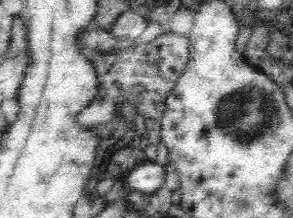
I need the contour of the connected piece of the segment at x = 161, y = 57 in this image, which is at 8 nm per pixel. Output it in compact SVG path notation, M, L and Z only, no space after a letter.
M168 31L151 42L134 45L134 48L122 47L117 51L110 51L105 57L89 57L89 62L92 63L98 77L95 100L110 98L117 112L120 112L124 102L134 106L136 112L142 114L142 118L146 118L149 144L154 144L157 148L157 158L153 161L163 167L169 164L169 154L161 139L161 118L168 95L185 70L189 46L187 35Z

